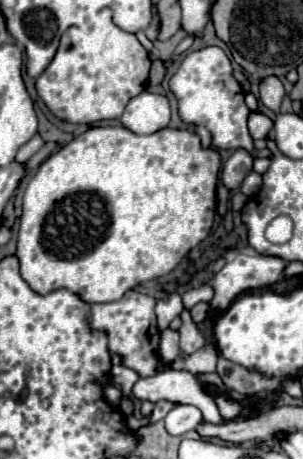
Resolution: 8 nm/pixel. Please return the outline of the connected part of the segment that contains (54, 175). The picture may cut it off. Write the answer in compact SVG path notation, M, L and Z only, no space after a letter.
M121 124L87 130L49 156L25 188L17 240L23 280L39 294L65 288L87 304L101 304L119 300L139 282L169 274L211 230L219 166L219 154L201 148L191 130L163 128L149 136L133 134Z

